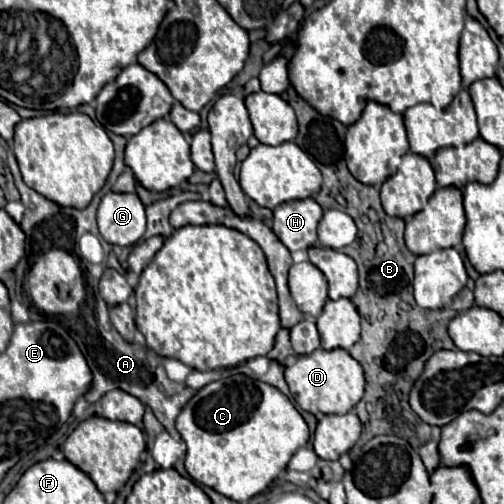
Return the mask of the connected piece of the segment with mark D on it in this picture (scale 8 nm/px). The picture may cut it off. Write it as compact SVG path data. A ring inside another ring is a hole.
M314 350L308 356L298 356L292 366L284 370L290 394L296 404L310 412L318 414L346 414L350 412L364 394L364 370L346 350Z

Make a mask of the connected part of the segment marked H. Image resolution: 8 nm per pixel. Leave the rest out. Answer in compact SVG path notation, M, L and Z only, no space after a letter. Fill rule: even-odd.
M312 198L284 202L272 212L272 230L278 240L290 250L308 250L318 246L316 226L322 218L322 208Z

